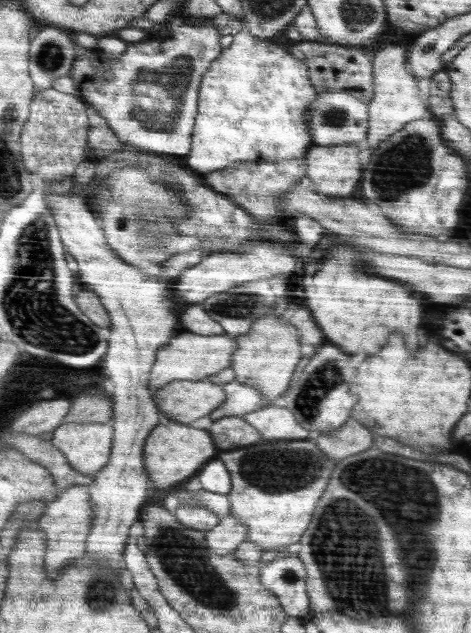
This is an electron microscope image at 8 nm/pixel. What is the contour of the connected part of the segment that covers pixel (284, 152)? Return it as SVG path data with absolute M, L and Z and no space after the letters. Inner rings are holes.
M238 32L232 35L233 42L223 49L203 74L198 86L198 114L195 137L198 146L192 146L184 162L197 171L214 172L234 162L246 160L290 160L302 156L310 146L308 136L308 106L312 104L312 83L309 67L294 54L288 54L281 44L254 38L252 34Z

